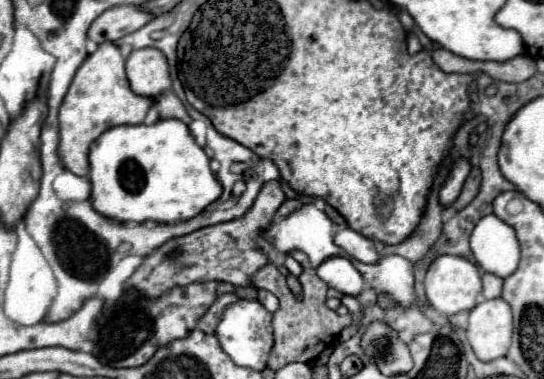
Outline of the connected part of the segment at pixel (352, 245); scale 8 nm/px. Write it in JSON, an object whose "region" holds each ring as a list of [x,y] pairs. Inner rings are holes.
{"region":[[[343,227],[335,233],[335,243],[361,263],[375,263],[379,259],[375,243],[349,227]]]}

